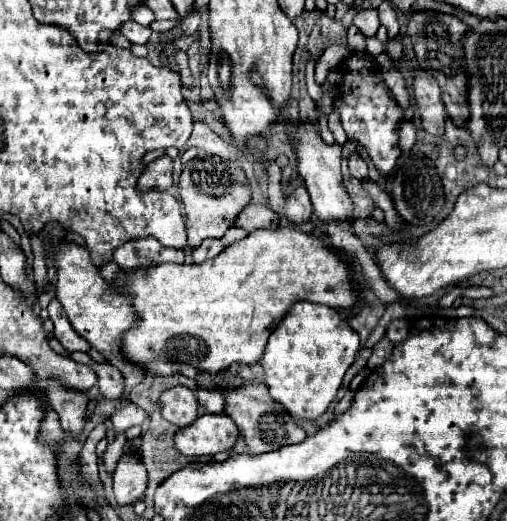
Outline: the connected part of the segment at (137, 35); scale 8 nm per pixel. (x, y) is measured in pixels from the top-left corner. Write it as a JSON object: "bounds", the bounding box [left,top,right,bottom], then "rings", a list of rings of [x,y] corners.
{"bounds":[122,21,152,45],"rings":[[[128,21],[126,25],[122,25],[122,33],[130,39],[130,43],[148,45],[150,43],[150,35],[152,35],[152,29],[150,27],[142,27],[136,21]]]}

